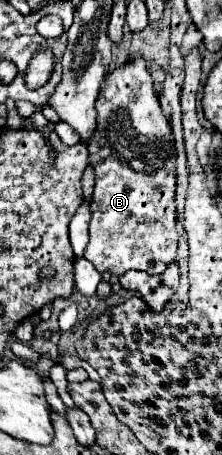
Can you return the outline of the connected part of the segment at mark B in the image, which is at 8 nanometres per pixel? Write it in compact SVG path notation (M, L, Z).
M133 60L113 70L97 98L97 130L87 144L89 162L95 168L95 192L91 200L89 244L85 258L93 262L97 272L111 272L121 276L127 270L143 270L147 274L161 274L177 256L175 230L175 138L165 120L159 98L153 90L153 80L143 60Z

